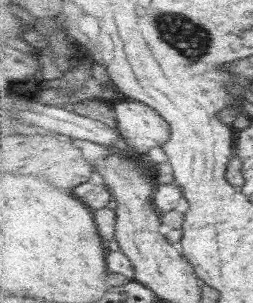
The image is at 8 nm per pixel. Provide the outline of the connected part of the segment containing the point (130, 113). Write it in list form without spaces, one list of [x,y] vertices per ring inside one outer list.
[[[122,100],[112,106],[121,136],[132,148],[131,155],[146,154],[170,140],[170,123],[151,106],[136,100]]]

